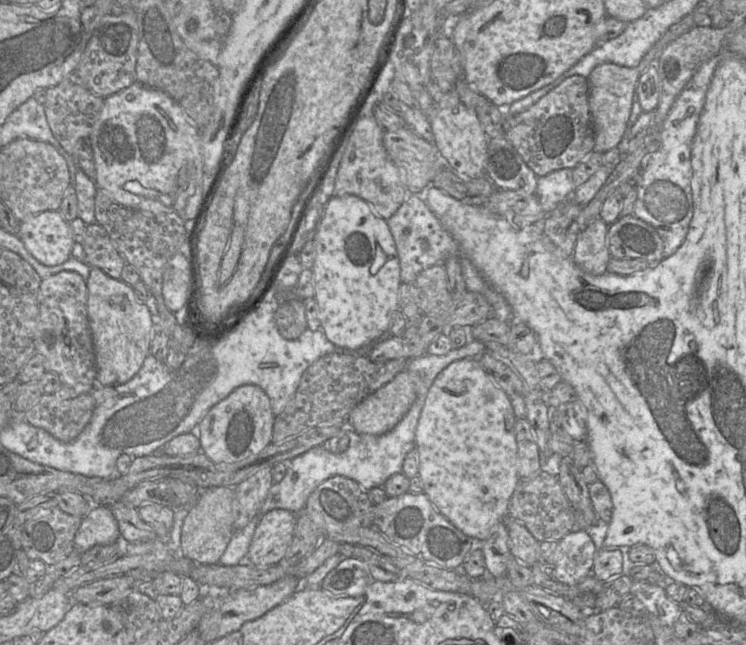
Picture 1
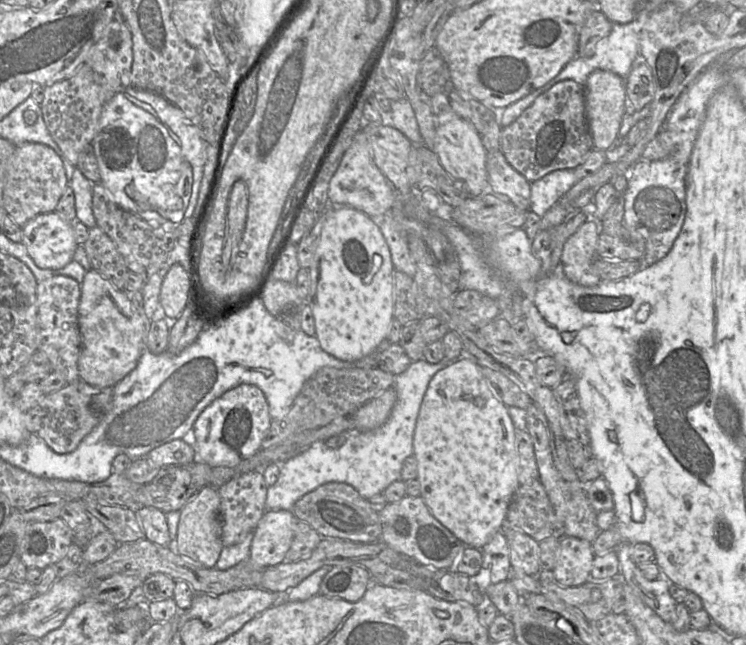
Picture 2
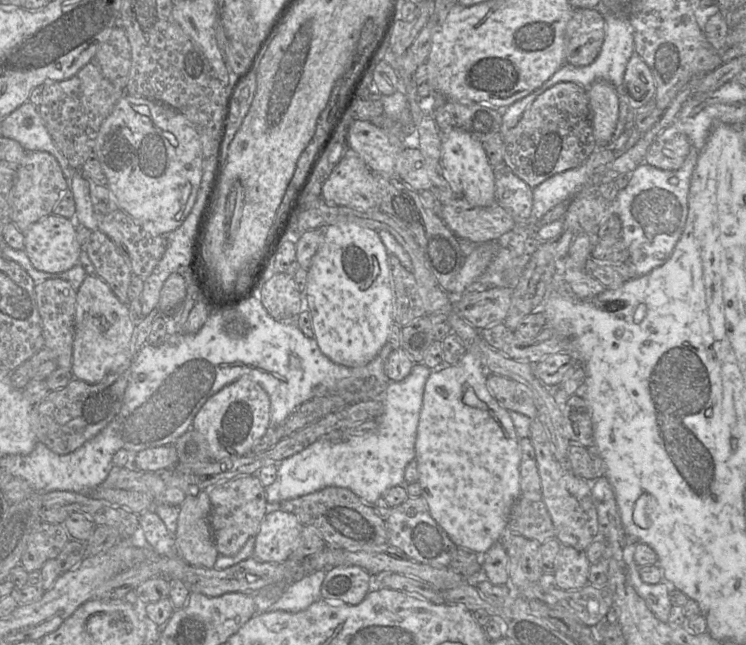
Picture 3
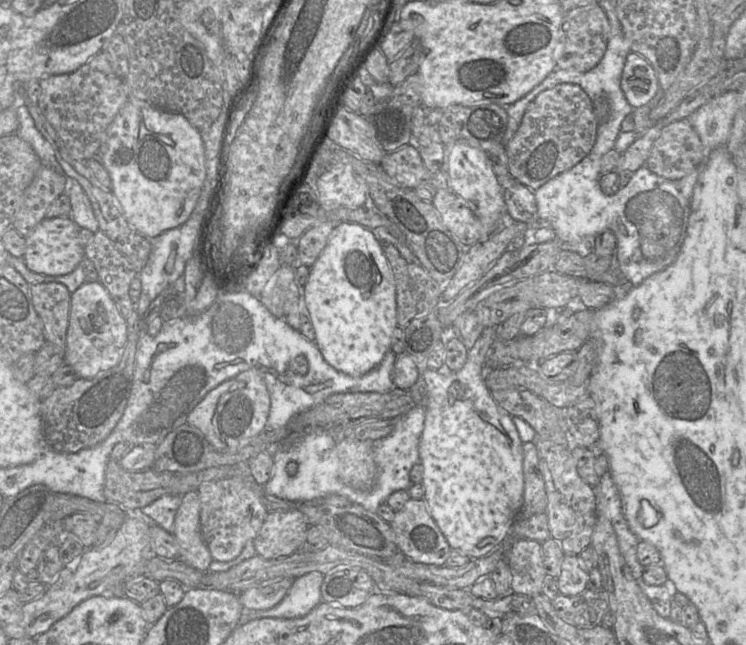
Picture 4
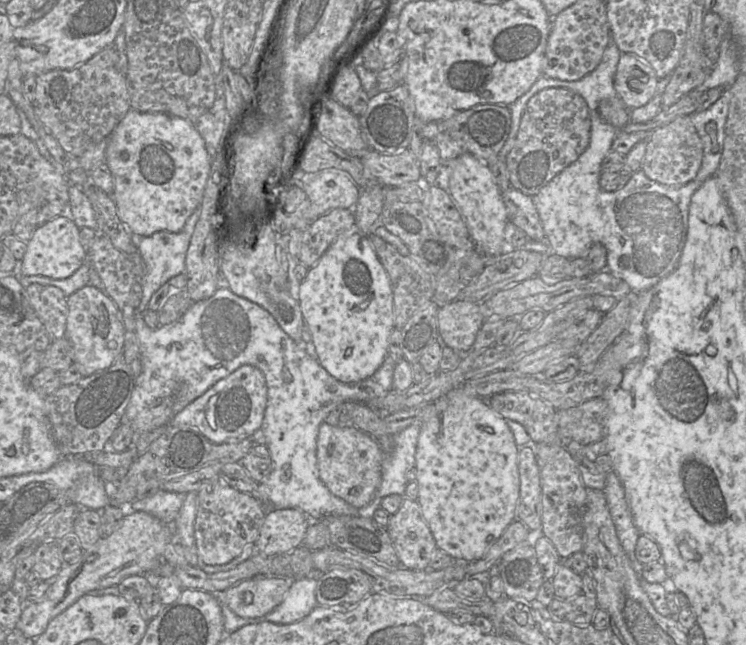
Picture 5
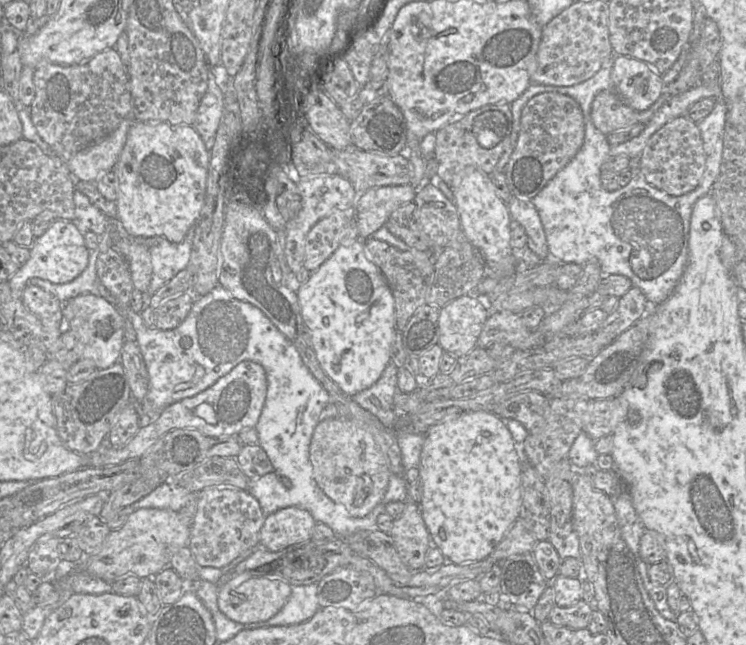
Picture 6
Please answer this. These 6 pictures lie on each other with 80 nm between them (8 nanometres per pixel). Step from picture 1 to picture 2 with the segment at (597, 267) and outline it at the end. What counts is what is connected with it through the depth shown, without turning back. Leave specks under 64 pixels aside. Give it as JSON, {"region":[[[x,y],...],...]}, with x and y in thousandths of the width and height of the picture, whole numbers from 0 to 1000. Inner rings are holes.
{"region":[[[790,338],[756,378],[751,423],[767,439],[796,445],[806,436],[796,414],[804,347]]]}

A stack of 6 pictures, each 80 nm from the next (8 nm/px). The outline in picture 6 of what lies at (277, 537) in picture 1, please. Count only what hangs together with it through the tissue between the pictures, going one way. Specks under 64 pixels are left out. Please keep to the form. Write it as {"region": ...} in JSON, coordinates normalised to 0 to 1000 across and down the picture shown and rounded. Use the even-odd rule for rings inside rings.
{"region":[[[389,784],[355,802],[349,822],[347,847],[365,856],[414,839],[424,808],[409,789]]]}

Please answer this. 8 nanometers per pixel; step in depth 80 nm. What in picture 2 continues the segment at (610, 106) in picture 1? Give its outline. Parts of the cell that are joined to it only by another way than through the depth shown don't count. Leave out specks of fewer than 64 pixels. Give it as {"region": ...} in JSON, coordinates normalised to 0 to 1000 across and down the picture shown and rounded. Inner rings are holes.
{"region":[[[799,109],[787,122],[784,140],[795,226],[814,234],[828,212],[838,177],[838,124],[820,112]]]}

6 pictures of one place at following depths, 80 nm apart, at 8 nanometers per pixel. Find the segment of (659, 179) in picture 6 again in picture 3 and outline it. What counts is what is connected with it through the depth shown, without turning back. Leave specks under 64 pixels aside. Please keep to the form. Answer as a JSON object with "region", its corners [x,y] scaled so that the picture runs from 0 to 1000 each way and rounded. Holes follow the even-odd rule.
{"region":[[[901,192],[878,212],[863,251],[886,264],[905,265],[914,259],[925,231],[922,212]]]}

